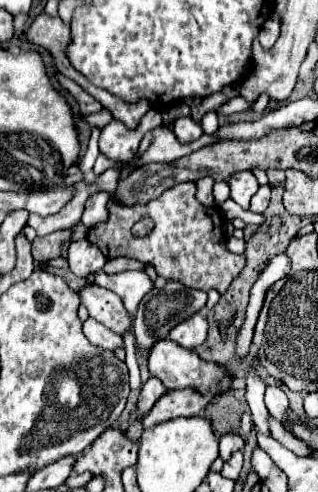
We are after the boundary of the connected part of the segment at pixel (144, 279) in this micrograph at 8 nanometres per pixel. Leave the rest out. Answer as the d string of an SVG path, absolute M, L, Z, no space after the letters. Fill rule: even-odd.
M127 270L127 272L119 272L119 274L99 272L95 276L95 282L99 286L115 292L123 300L123 304L131 316L135 314L141 298L155 288L155 282L147 276L145 270Z

